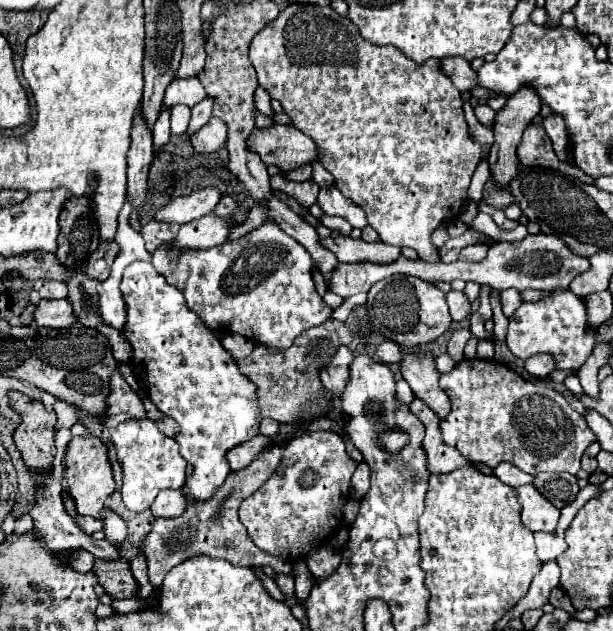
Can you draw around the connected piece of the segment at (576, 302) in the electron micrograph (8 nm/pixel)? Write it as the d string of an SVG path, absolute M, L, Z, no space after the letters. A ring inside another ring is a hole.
M551 291L549 297L537 301L537 303L523 303L519 309L509 317L509 329L507 329L507 347L511 353L519 359L529 359L535 353L549 353L555 357L555 367L561 371L579 371L587 357L591 355L595 347L595 333L589 331L585 301L571 291Z

